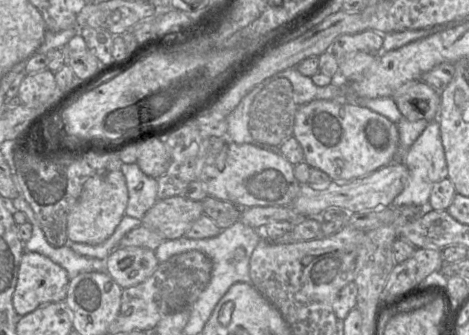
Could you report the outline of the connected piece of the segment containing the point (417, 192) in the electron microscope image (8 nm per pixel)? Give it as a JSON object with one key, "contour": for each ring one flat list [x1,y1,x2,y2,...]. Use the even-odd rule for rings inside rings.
{"contour":[[437,120,428,124,419,138,407,150,403,162,408,168,409,180,403,191,395,197,390,206,415,205,417,207,427,208,433,186,448,177,440,126]]}

